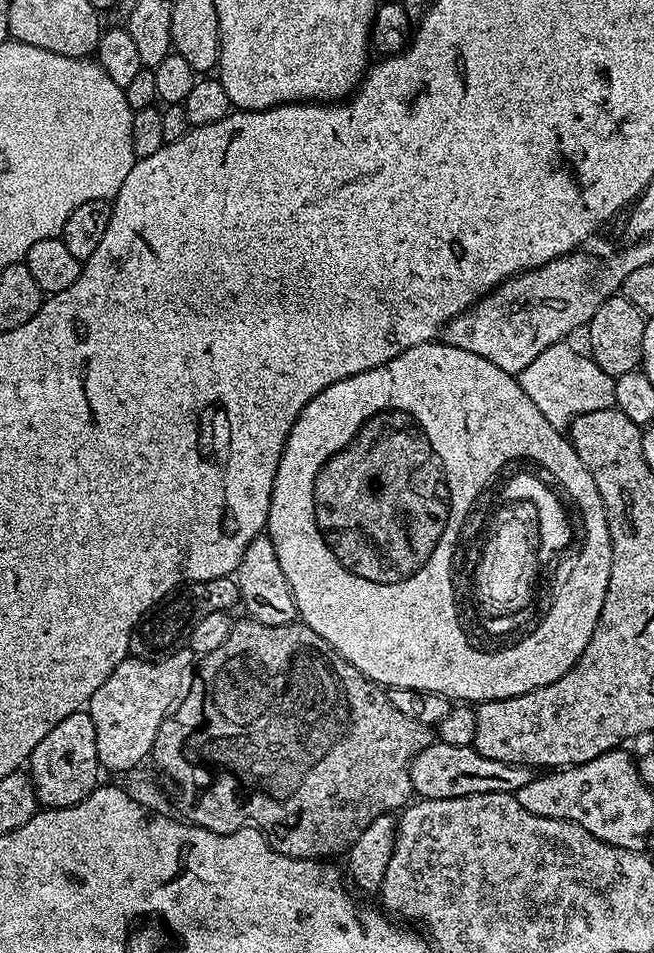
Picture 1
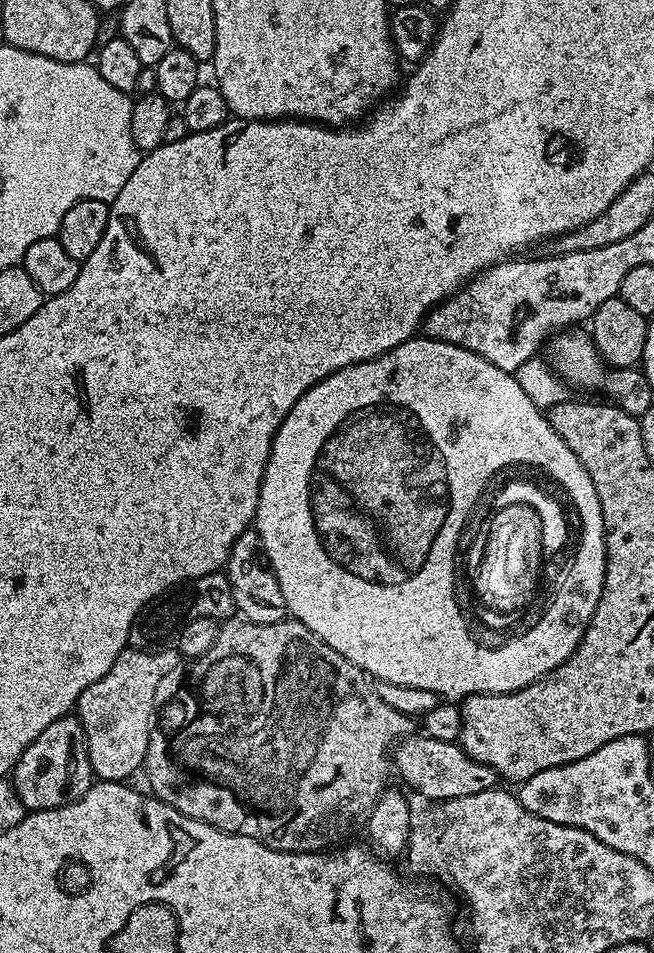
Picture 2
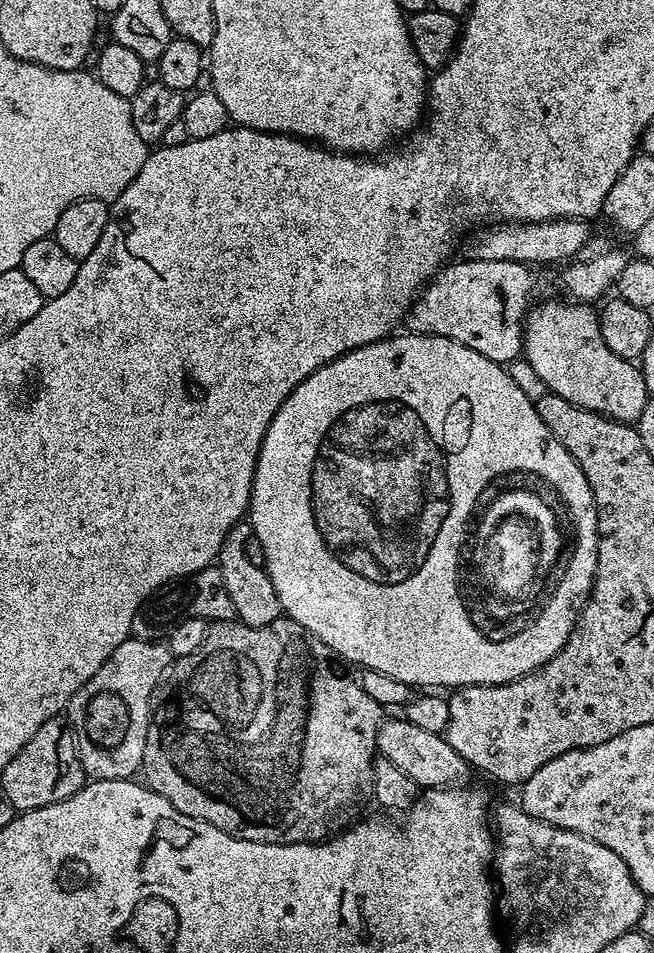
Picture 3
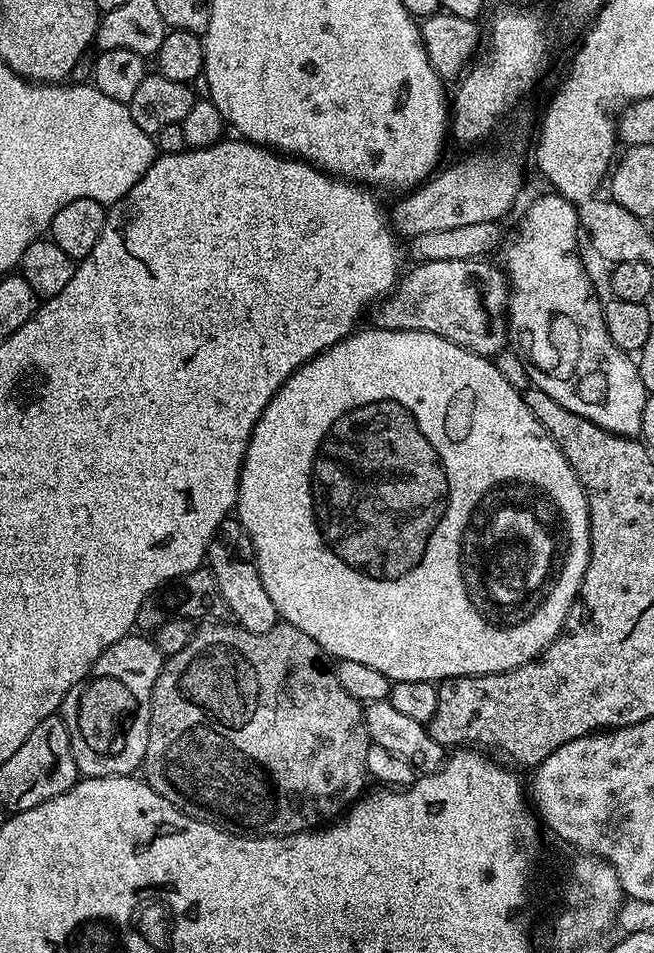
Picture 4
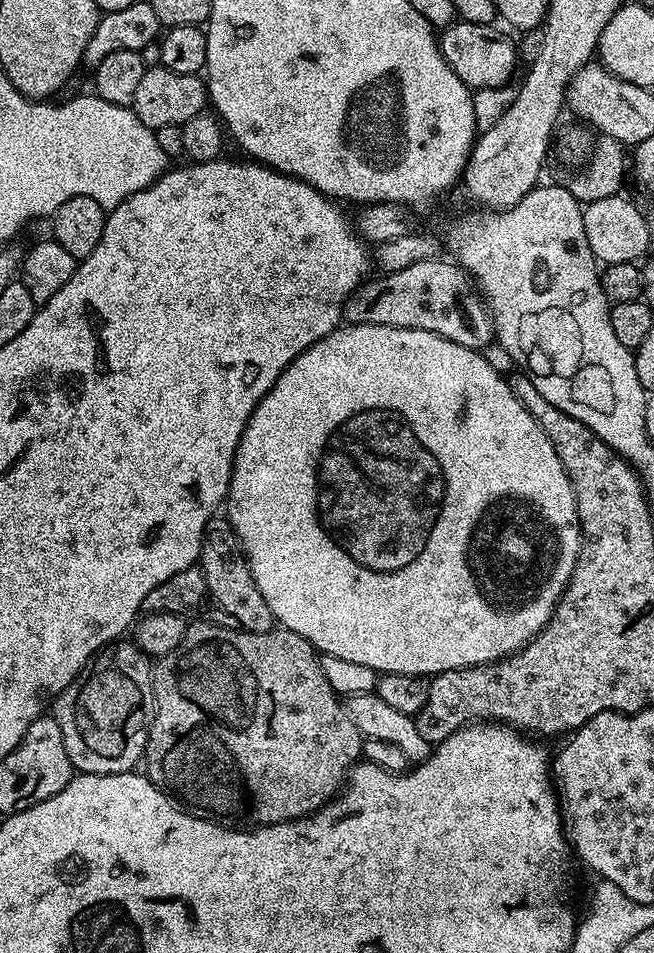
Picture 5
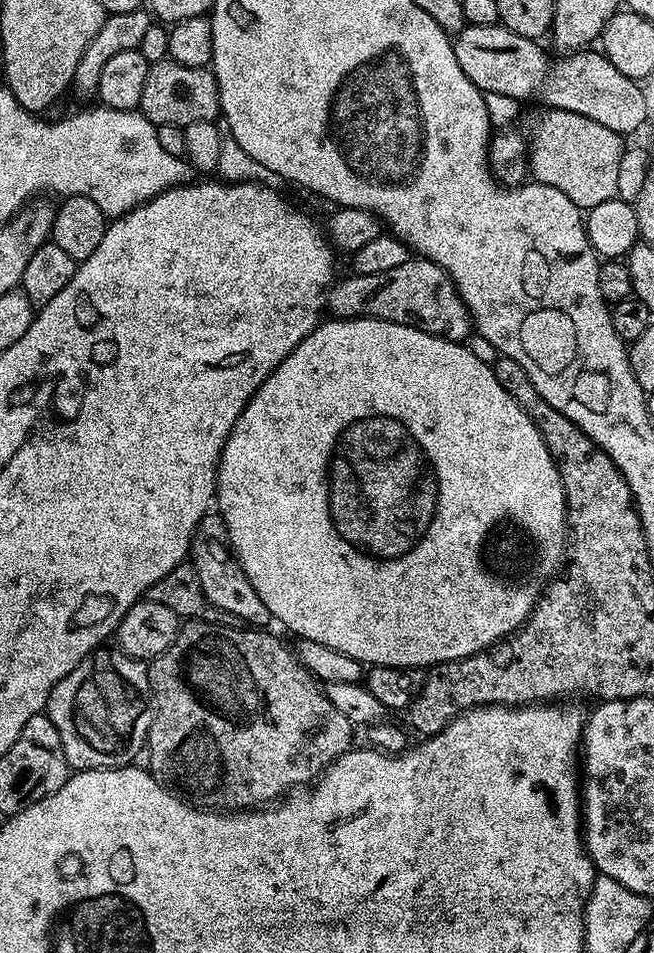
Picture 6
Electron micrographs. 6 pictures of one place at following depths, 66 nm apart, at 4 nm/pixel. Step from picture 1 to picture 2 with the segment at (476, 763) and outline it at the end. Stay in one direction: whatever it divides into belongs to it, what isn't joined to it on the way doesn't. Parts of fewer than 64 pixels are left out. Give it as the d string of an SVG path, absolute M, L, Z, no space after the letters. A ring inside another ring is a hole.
M413 734L404 737L394 748L394 768L400 771L400 776L420 796L425 796L428 802L453 800L470 794L482 794L482 790L497 787L498 774L490 766L478 762L465 754L459 743L442 742L438 738L430 738L423 734Z

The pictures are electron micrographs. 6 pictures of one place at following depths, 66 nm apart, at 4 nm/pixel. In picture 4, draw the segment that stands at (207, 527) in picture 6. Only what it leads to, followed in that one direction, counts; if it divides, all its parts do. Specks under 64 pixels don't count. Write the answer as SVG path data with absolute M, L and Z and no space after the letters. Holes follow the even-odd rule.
M225 520L210 542L206 566L214 574L214 582L218 582L218 590L226 602L231 619L247 632L266 634L266 630L270 630L278 622L278 613L274 602L270 602L270 594L266 594L266 586L262 586L262 578L255 563L251 559L243 560L240 557L240 540L242 544L239 520Z

